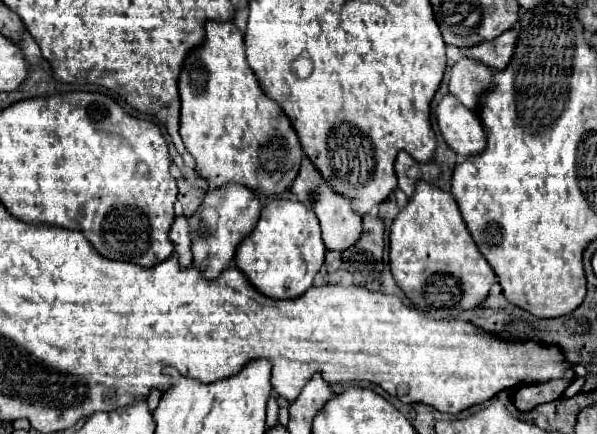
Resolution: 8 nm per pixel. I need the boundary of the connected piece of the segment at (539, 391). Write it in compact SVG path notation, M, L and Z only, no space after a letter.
M568 370L564 380L548 380L548 382L542 382L542 384L520 386L514 394L514 406L520 412L530 412L540 404L558 400L562 396L562 392L568 388L570 378L574 378L574 370Z

